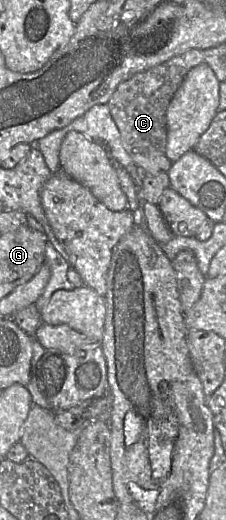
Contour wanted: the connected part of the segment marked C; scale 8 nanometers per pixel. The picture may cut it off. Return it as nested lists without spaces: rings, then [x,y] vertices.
[[[187,50],[159,65],[134,74],[118,85],[107,103],[126,151],[135,165],[143,168],[147,175],[167,172],[173,163],[166,155],[167,108],[186,74],[203,62],[202,50]]]

